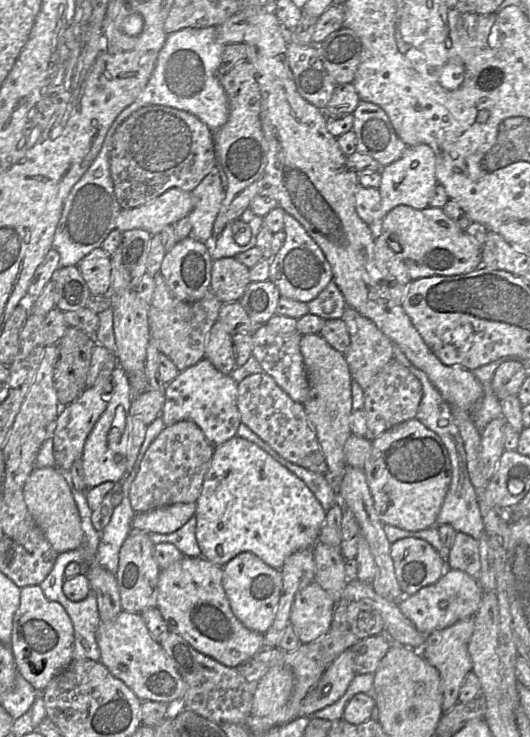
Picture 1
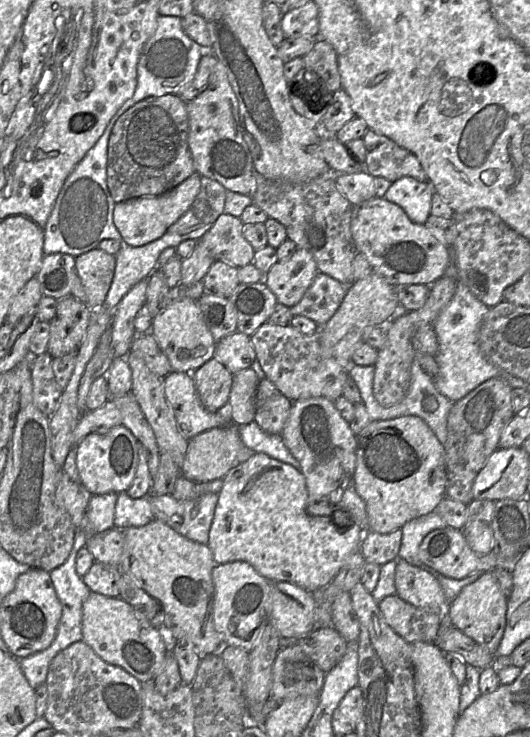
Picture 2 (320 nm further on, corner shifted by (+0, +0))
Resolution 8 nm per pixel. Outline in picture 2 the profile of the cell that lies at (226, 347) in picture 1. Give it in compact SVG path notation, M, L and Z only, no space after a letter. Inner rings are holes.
M209 359L191 374L206 410L215 413L228 402L233 374L218 360Z

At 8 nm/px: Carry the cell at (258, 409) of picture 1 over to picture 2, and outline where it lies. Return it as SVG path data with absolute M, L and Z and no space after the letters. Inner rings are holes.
M263 378L257 386L254 421L265 432L281 435L292 403L269 379Z

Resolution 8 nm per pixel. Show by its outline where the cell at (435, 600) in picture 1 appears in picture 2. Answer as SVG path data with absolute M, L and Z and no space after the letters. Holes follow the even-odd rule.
M398 558L395 569L396 594L416 607L446 607L438 579L421 567Z

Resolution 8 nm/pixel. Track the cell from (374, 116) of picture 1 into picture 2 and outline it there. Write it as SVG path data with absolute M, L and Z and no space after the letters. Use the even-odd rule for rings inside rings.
M368 129L362 139L366 148L364 170L373 177L383 177L391 183L406 176L428 181L417 157L390 138Z

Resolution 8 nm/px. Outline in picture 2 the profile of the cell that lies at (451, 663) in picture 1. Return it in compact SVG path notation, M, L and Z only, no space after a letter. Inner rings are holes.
M487 571L476 581L466 585L456 598L447 604L444 612L448 614L455 628L484 646L494 655L505 629L507 599L493 572Z

